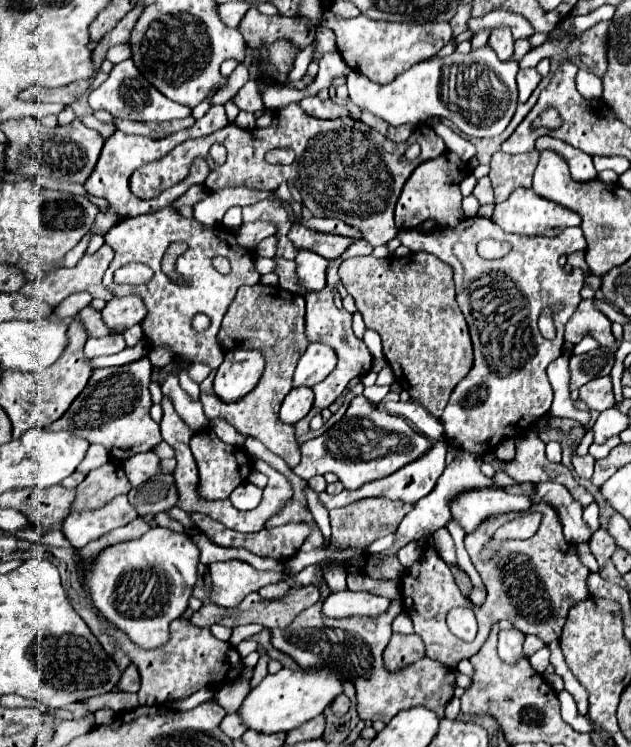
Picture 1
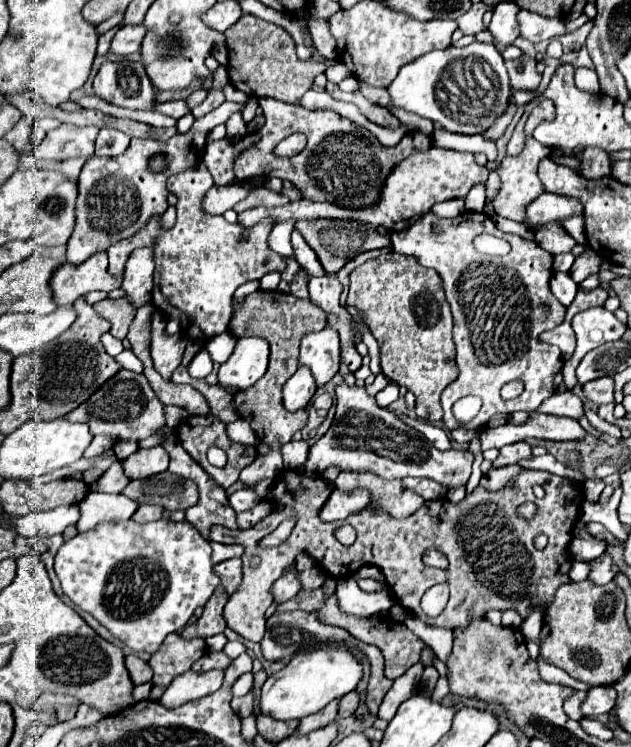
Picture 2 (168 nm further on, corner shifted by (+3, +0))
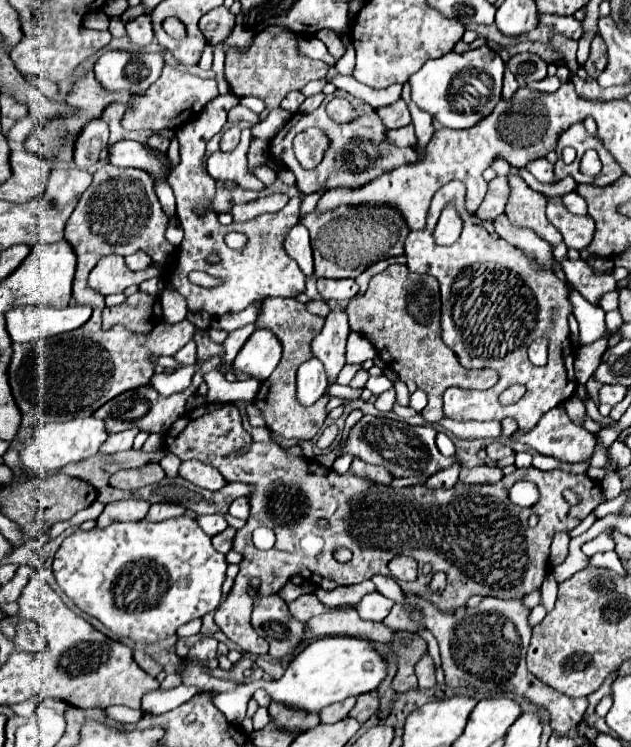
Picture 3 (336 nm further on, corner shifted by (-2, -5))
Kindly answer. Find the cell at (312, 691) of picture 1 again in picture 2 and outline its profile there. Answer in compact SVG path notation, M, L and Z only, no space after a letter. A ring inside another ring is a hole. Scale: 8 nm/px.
M325 644L313 650L297 652L291 662L271 674L261 690L261 714L269 714L277 720L301 720L319 712L331 700L343 698L363 678L363 666L345 644Z

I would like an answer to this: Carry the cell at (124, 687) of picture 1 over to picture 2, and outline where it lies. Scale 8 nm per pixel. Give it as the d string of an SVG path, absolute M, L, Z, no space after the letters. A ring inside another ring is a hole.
M129 654L125 658L125 664L127 664L127 670L129 670L129 674L131 674L131 678L133 678L135 684L145 684L145 682L149 682L153 678L151 666L145 660L141 660L139 656Z

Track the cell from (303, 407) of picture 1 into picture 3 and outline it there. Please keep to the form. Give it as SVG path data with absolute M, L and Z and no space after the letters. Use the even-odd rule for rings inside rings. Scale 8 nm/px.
M312 357L300 365L296 377L296 399L300 405L304 407L314 405L324 395L326 387L328 387L328 377L318 359Z

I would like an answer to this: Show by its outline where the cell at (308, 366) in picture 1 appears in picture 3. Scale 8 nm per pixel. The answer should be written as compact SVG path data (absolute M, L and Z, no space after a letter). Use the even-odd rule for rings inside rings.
M332 309L326 317L324 329L312 339L312 355L322 361L328 379L336 379L344 367L348 335L350 327L344 309Z

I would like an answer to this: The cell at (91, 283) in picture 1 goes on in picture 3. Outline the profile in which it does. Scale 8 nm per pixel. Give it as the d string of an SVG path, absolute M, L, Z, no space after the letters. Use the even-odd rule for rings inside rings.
M106 255L92 269L90 279L88 279L88 287L92 287L94 291L98 291L102 295L122 293L126 287L140 285L144 279L152 279L152 277L156 277L160 273L162 273L162 267L158 267L158 265L152 265L146 271L134 273L134 271L130 271L126 267L124 257L120 257L120 255Z

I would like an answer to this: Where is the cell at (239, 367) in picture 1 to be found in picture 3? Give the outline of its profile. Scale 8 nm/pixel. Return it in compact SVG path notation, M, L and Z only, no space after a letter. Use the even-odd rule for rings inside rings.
M256 329L234 359L234 369L252 379L266 381L280 363L282 347L276 335L268 329Z

